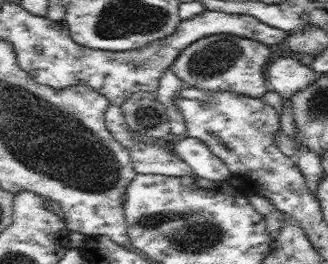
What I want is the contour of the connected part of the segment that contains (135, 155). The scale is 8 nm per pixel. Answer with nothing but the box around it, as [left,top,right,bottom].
[105,104,194,176]

